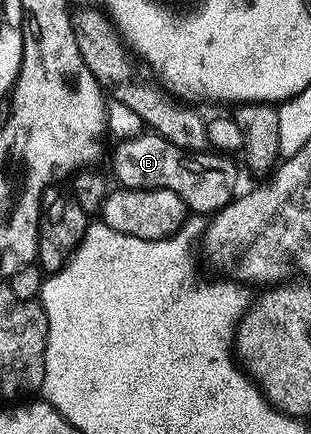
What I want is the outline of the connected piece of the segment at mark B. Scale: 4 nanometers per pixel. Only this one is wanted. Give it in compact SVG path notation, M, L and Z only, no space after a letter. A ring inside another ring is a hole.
M150 131L128 136L116 145L111 153L111 173L122 188L173 191L195 215L214 215L236 196L235 165L227 158L230 156L215 151L187 153Z

